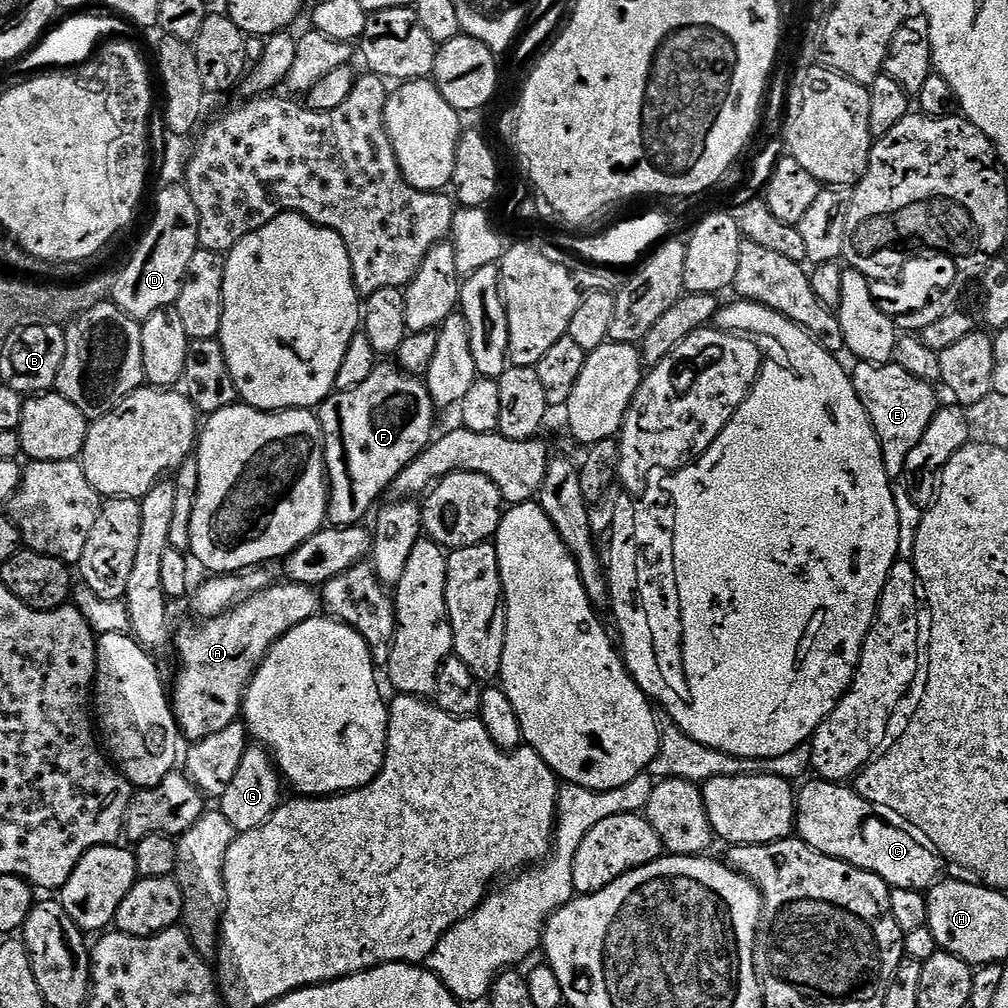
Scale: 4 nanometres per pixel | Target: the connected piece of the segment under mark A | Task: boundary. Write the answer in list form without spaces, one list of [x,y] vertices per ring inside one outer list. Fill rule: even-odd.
[[[273,583],[271,588],[254,594],[229,612],[175,633],[174,652],[176,648],[184,669],[177,674],[176,685],[170,688],[170,701],[185,741],[201,740],[237,723],[244,695],[260,663],[268,657],[268,651],[290,629],[313,619],[321,611],[322,600],[317,589],[307,588],[305,584],[283,583]]]

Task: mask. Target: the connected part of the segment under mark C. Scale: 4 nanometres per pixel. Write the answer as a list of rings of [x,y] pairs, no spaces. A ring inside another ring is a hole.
[[[812,778],[804,789],[799,789],[794,832],[814,850],[878,874],[891,889],[924,892],[942,876],[940,853],[918,829],[898,814],[866,802],[866,798],[840,782]]]

